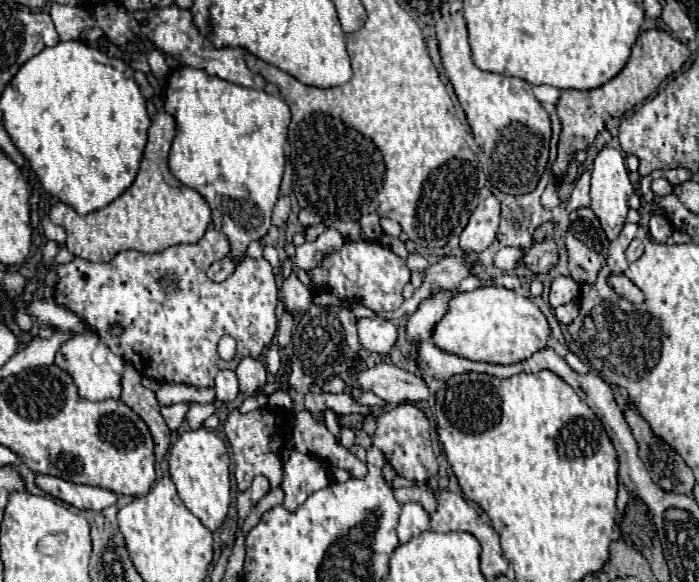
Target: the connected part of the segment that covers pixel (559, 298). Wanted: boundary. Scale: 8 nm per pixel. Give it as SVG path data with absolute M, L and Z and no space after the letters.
M557 276L549 290L549 304L553 308L557 308L557 306L567 304L573 298L577 298L577 294L579 294L579 284L573 282L571 276Z

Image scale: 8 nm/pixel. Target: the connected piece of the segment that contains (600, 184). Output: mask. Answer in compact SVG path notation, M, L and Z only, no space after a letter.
M605 146L597 154L593 170L591 170L591 210L597 214L597 218L601 222L601 228L605 230L609 240L615 240L619 236L623 224L625 224L625 216L627 216L627 210L629 210L627 200L629 200L631 194L633 194L633 186L631 186L629 172L625 168L621 152L611 148L611 146Z

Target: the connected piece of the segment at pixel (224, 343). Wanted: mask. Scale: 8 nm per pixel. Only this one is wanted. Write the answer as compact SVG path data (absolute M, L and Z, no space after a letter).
M224 336L218 343L218 353L221 358L230 361L236 354L236 342L230 336Z

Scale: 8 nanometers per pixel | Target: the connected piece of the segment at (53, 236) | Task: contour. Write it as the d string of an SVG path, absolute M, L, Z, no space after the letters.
M45 216L43 218L43 228L45 228L45 236L49 238L49 240L55 240L55 242L59 242L59 244L63 244L65 242L65 230L63 228L59 228L59 226L53 226L51 222L49 222L49 218Z

